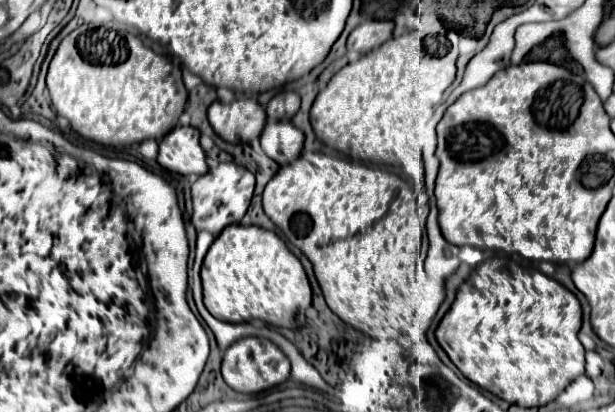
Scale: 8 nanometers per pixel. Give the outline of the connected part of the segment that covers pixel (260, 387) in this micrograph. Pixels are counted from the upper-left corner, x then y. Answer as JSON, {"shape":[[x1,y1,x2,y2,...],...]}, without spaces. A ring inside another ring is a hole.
{"shape":[[247,337,233,343,225,351,221,373,223,373,225,383,233,390,239,393,258,395,283,383,289,377,289,361,279,351,279,347,275,347,267,339]]}

